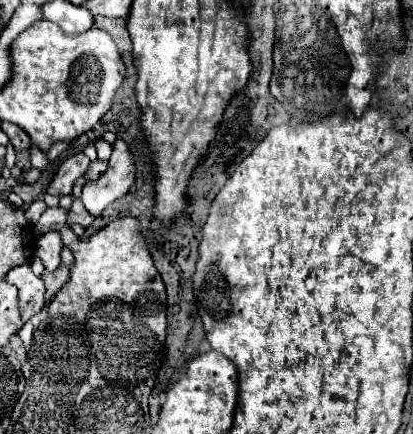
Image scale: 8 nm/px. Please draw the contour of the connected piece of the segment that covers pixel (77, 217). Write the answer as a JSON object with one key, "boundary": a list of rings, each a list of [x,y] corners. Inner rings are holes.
{"boundary":[[[75,199],[75,201],[73,201],[73,207],[71,207],[71,213],[67,215],[67,221],[69,221],[69,223],[79,223],[79,225],[83,225],[83,227],[89,227],[91,221],[93,221],[93,217],[85,211],[85,207],[81,205],[81,201]]]}

